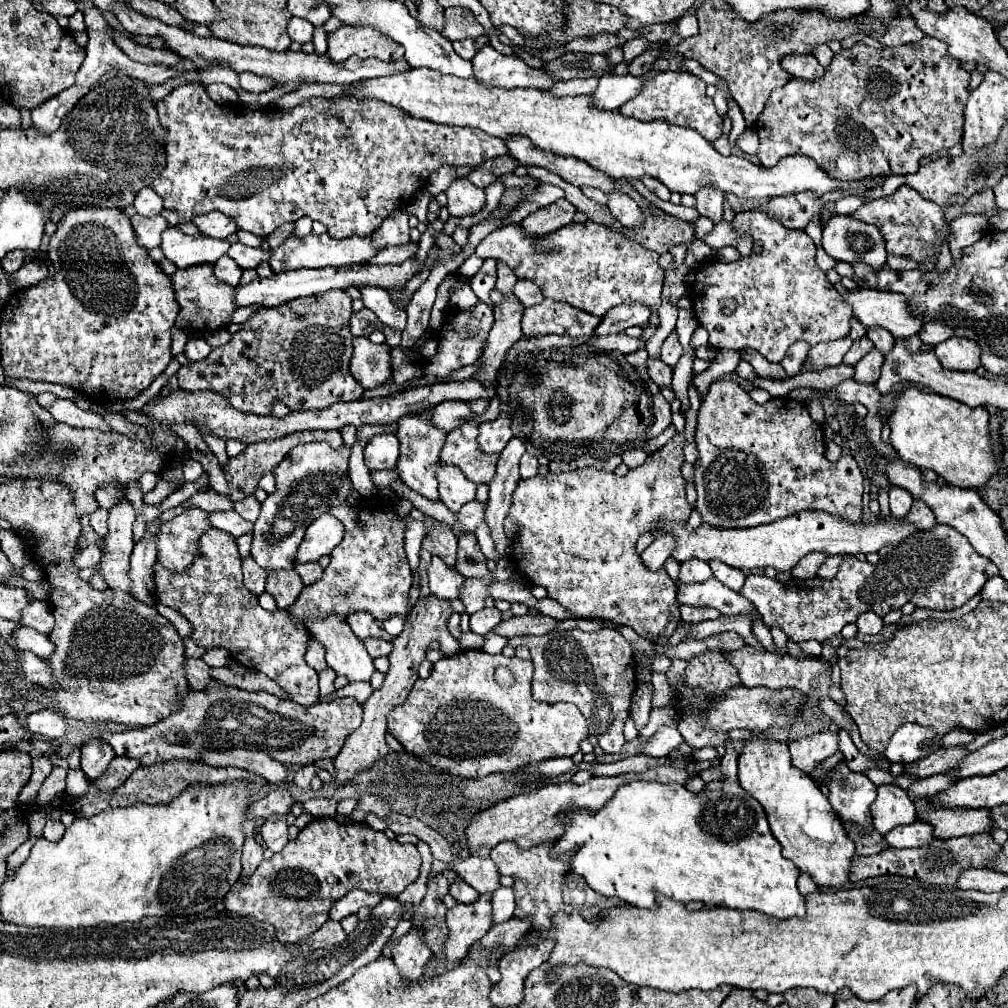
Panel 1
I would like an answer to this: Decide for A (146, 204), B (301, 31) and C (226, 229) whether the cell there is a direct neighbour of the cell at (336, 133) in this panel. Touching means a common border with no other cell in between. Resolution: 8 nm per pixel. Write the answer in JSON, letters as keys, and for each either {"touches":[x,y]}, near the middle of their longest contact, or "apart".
{"A":{"touches":[158,196]},"B":"apart","C":{"touches":[220,212]}}

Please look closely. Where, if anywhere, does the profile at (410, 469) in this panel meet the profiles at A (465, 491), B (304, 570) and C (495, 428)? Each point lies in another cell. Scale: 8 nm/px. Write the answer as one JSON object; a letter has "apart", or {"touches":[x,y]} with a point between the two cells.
{"A":{"touches":[437,480]},"B":"apart","C":"apart"}

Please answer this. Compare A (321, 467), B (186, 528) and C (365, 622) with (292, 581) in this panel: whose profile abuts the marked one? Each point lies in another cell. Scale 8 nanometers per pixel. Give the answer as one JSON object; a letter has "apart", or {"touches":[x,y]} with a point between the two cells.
{"A":{"touches":[280,570]},"B":"apart","C":"apart"}

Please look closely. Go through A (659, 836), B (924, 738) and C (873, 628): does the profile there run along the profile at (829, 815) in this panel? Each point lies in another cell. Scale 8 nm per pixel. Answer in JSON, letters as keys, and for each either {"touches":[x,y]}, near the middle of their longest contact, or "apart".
{"A":{"touches":[766,817]},"B":"apart","C":"apart"}

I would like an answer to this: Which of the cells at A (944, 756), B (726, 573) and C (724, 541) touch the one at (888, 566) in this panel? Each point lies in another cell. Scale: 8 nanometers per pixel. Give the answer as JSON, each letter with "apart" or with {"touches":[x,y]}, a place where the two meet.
{"A":"apart","B":{"touches":[743,584]},"C":{"touches":[906,538]}}

